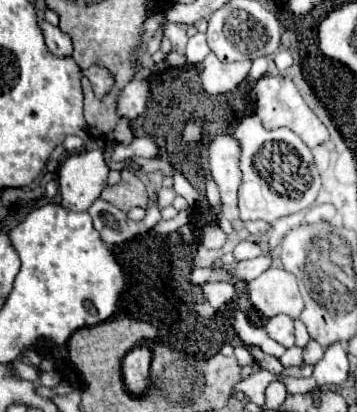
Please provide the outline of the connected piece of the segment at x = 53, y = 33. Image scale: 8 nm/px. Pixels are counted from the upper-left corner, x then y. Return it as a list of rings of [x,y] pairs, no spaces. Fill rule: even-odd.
[[[40,21],[40,27],[44,31],[46,37],[46,45],[48,49],[56,55],[56,57],[72,57],[72,41],[66,33],[62,33],[58,27],[52,27],[48,21]]]

